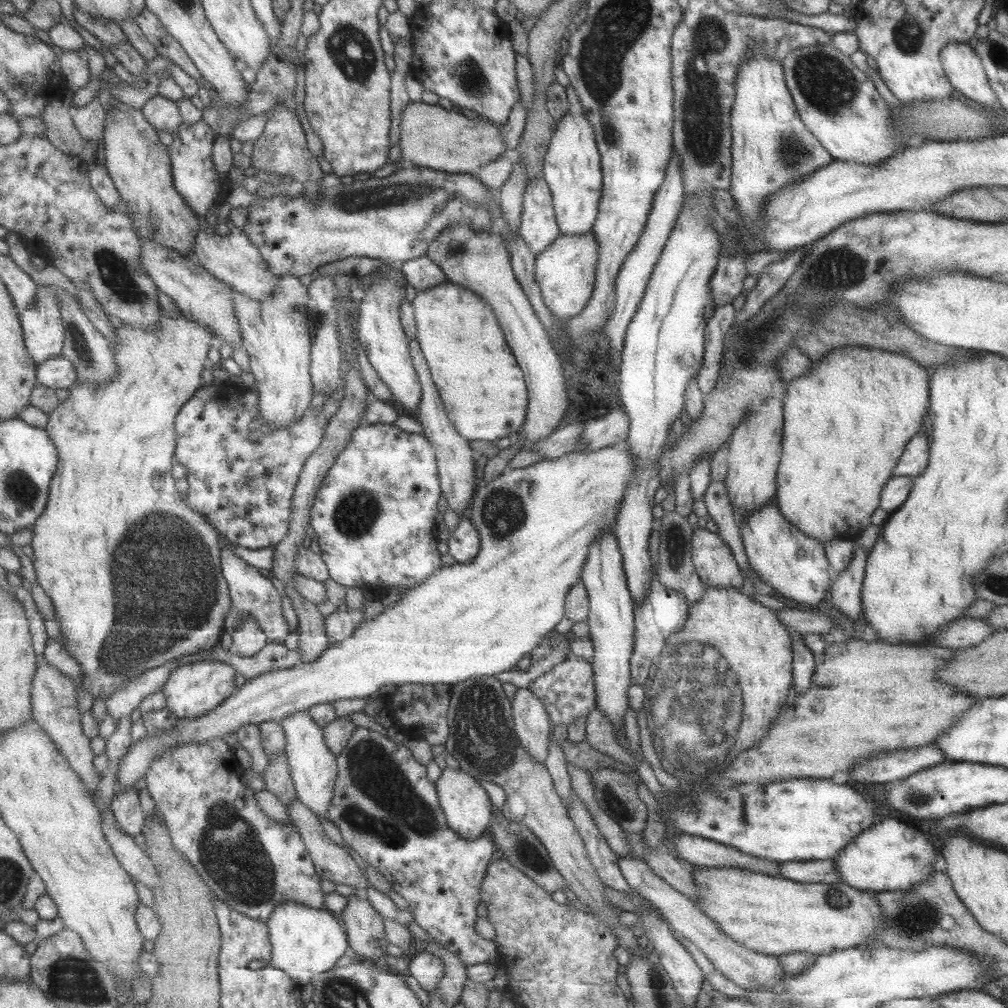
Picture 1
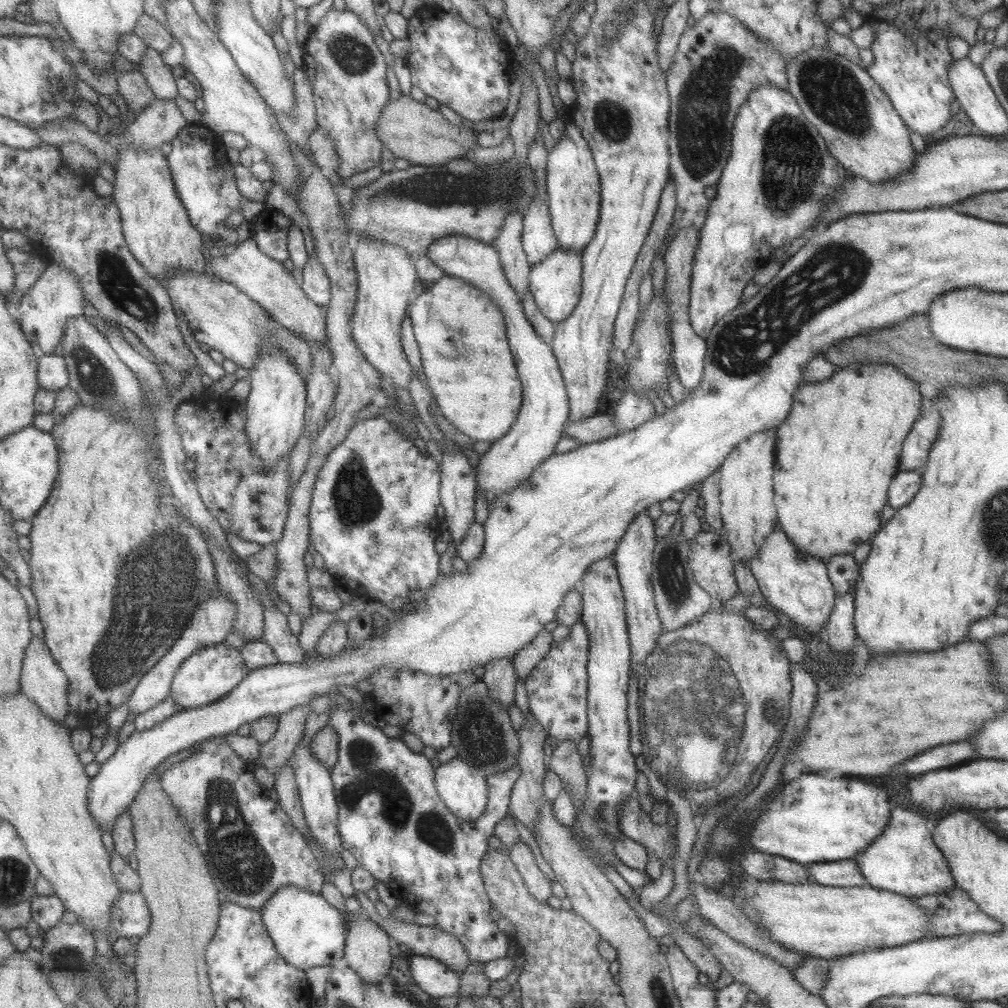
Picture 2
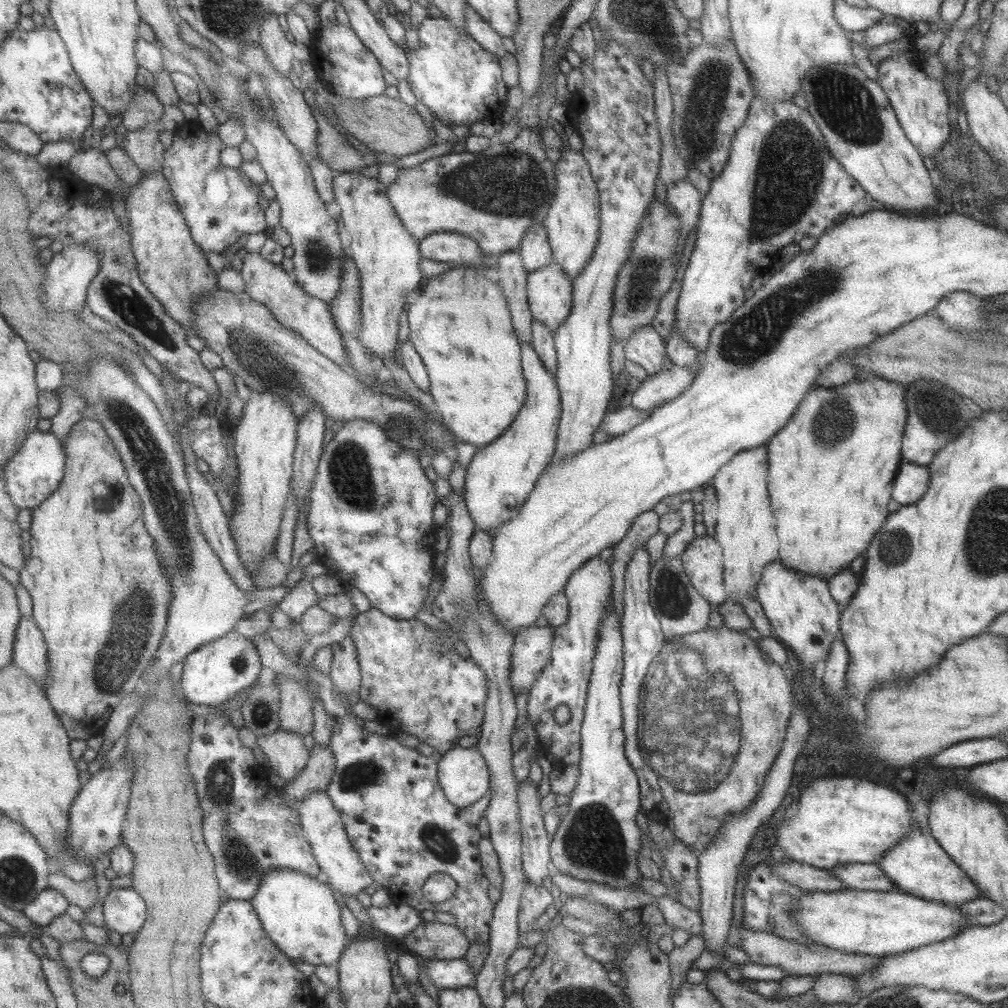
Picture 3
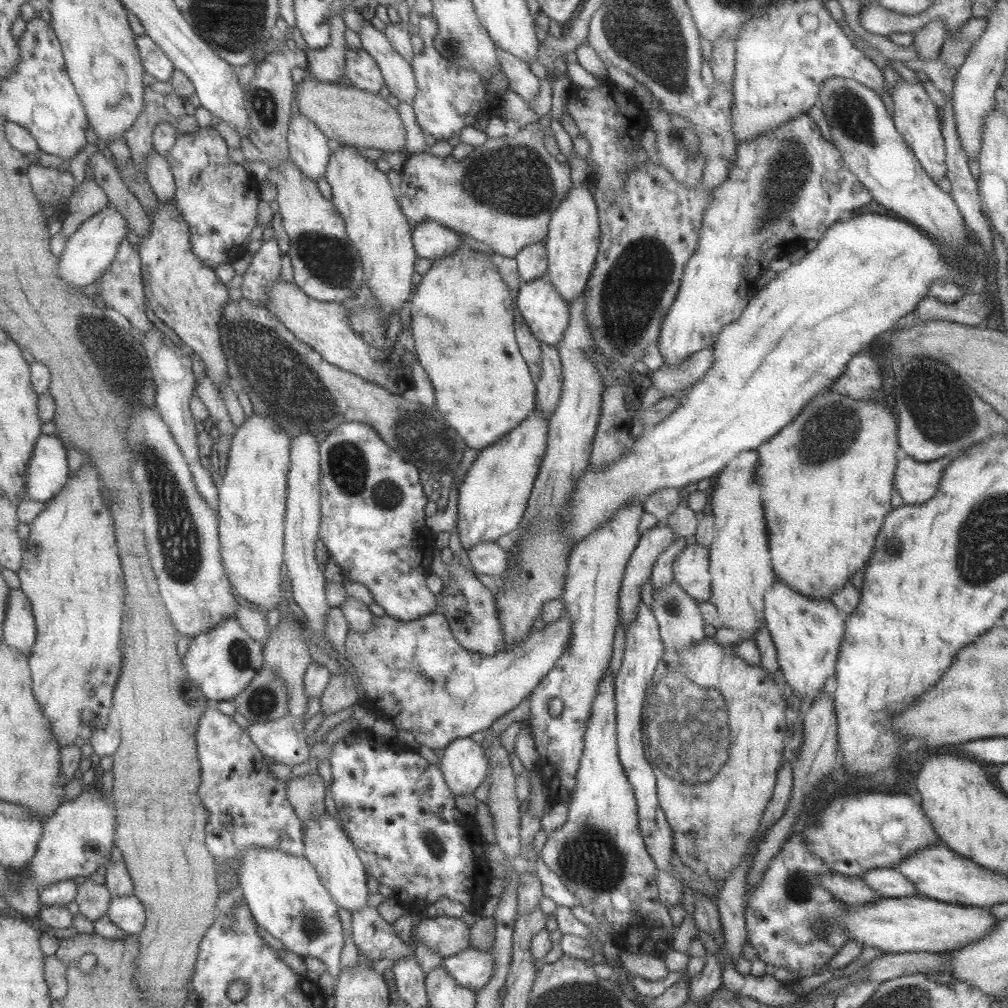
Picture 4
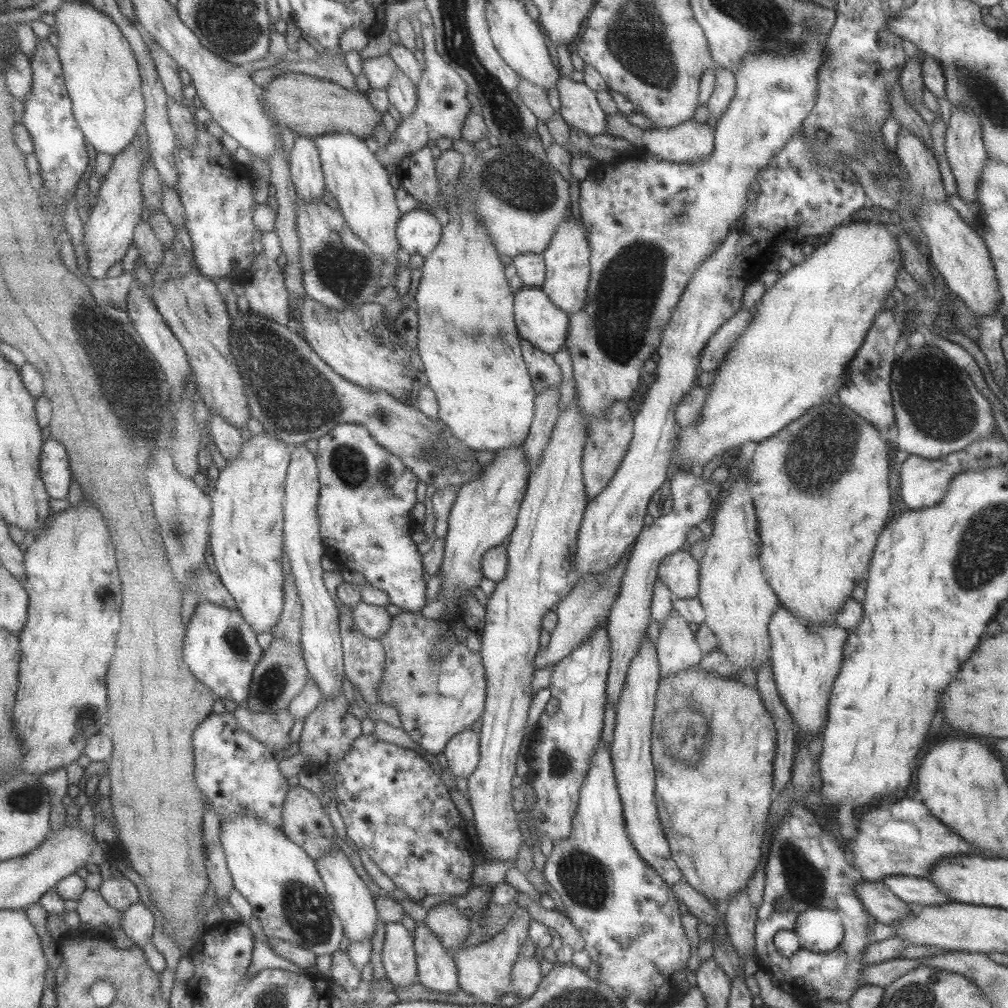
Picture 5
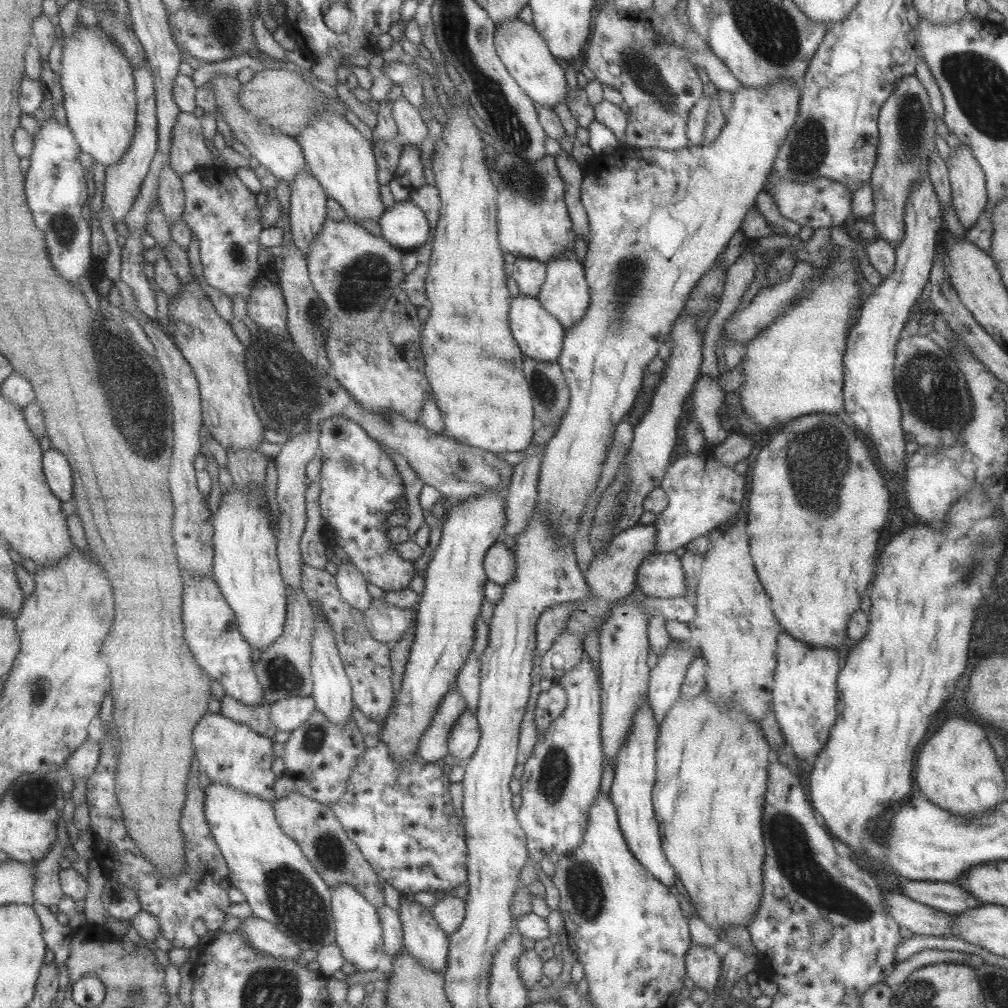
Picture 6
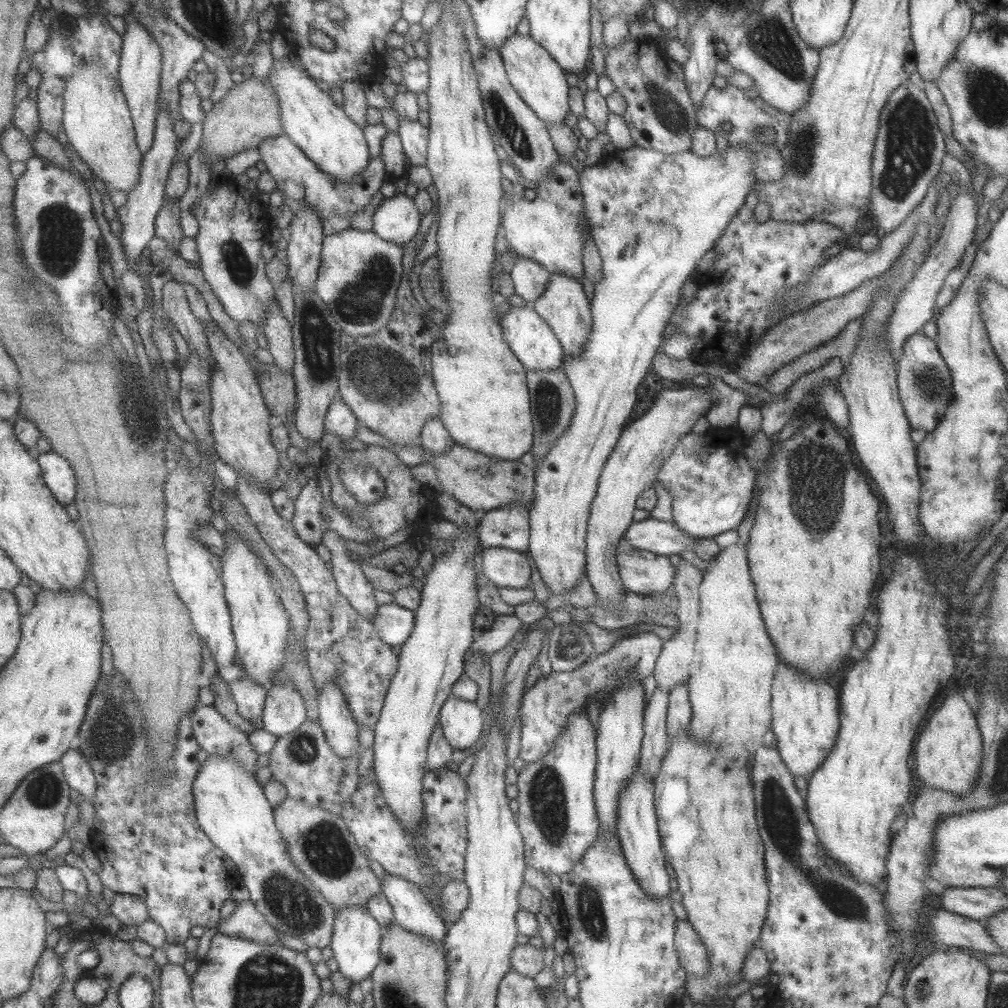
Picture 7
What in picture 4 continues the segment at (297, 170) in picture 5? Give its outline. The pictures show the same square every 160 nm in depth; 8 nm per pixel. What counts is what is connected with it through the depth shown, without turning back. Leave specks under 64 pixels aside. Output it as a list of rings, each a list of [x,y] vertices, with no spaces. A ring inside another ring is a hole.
[[[299,112],[292,118],[288,139],[291,159],[309,178],[321,181],[328,171],[333,141],[309,117]]]

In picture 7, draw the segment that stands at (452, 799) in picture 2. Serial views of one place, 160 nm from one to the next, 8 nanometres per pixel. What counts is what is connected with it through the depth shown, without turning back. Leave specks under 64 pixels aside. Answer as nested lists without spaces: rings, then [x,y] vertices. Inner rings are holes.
[[[451,695],[441,705],[438,724],[448,743],[455,750],[461,750],[477,740],[482,719],[483,710],[474,702]]]

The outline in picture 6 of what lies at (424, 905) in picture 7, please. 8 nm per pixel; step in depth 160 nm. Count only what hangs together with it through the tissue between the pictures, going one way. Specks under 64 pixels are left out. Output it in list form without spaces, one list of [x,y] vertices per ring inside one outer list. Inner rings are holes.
[[[403,894],[403,897],[400,901],[400,918],[405,929],[405,949],[424,967],[442,973],[446,969],[448,936],[435,924],[431,913],[413,899],[413,895]]]

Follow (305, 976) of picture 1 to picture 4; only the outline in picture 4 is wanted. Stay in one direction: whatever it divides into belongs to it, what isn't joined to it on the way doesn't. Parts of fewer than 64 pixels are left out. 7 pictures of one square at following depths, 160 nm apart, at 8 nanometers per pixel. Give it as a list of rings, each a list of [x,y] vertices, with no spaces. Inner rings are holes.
[[[253,848],[241,858],[240,888],[260,927],[279,939],[301,958],[317,957],[328,966],[333,976],[332,995],[343,973],[341,957],[346,945],[339,905],[320,879],[317,868],[306,857],[293,856],[283,850]]]

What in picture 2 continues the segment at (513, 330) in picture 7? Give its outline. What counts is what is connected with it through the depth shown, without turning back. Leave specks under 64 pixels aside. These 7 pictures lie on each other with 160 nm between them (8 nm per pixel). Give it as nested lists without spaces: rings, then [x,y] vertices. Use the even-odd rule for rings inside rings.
[[[555,249],[547,258],[537,262],[530,268],[529,290],[539,313],[554,324],[565,320],[573,312],[579,302],[581,292],[581,252]]]

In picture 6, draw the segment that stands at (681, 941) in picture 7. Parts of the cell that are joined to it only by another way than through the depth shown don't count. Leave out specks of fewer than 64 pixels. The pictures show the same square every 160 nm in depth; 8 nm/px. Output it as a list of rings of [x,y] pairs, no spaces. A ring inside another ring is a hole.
[[[691,942],[684,958],[684,970],[696,988],[711,991],[720,973],[720,958],[709,946]]]

